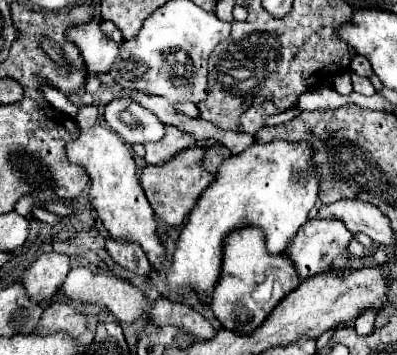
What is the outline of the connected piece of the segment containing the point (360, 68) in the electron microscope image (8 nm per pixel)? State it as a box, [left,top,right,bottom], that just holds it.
[351,56,373,76]

